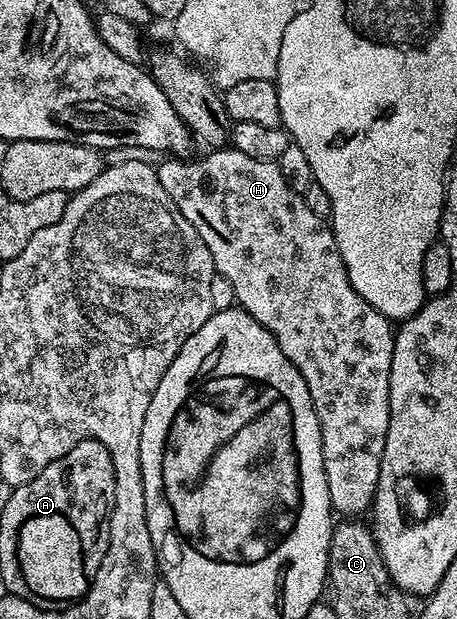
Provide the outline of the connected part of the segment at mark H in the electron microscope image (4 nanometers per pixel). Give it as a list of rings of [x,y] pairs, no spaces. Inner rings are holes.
[[[230,146],[211,150],[203,155],[207,156],[201,157],[200,160],[195,160],[196,158],[164,159],[167,161],[161,166],[158,165],[157,168],[161,186],[165,186],[165,194],[169,194],[173,198],[177,210],[181,210],[181,214],[185,214],[185,218],[191,223],[193,230],[197,230],[197,234],[201,234],[205,246],[209,246],[209,254],[215,259],[215,271],[218,275],[229,278],[229,286],[233,286],[233,294],[238,307],[245,309],[253,318],[257,318],[257,322],[261,322],[261,326],[265,326],[265,330],[269,330],[269,334],[273,334],[277,346],[281,346],[281,354],[285,354],[285,358],[289,358],[289,362],[293,362],[293,366],[297,366],[301,378],[305,378],[305,386],[309,386],[309,394],[313,398],[313,406],[319,419],[323,465],[332,509],[338,515],[340,512],[340,517],[343,518],[362,517],[362,512],[364,515],[370,509],[375,498],[377,478],[381,470],[381,458],[385,450],[385,434],[389,430],[389,370],[395,341],[392,321],[388,320],[386,316],[382,316],[373,306],[369,306],[369,302],[365,302],[365,298],[361,298],[361,294],[357,294],[357,290],[353,290],[347,277],[345,262],[341,262],[341,254],[337,250],[335,235],[331,233],[330,223],[324,217],[313,214],[313,210],[309,210],[302,195],[294,192],[289,186],[289,182],[285,182],[278,163],[257,162],[257,158],[249,158],[246,154],[241,154]]]

